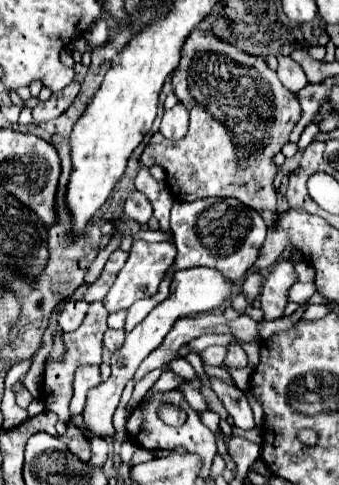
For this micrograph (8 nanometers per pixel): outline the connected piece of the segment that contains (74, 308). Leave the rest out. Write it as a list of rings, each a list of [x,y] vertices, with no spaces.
[[[71,301],[71,303],[67,303],[67,307],[59,315],[61,329],[65,333],[67,331],[75,331],[81,325],[81,321],[83,321],[83,317],[87,313],[87,307],[89,307],[89,303],[83,303],[83,301]]]

